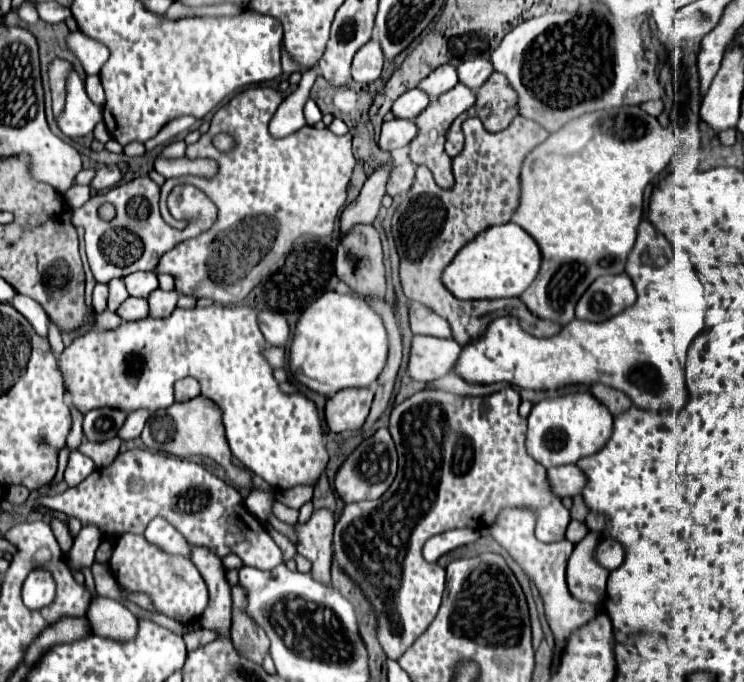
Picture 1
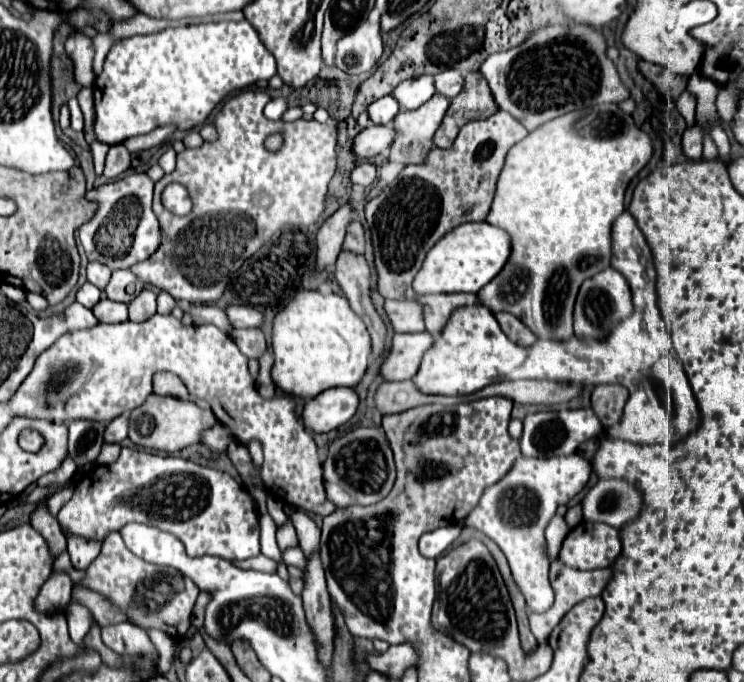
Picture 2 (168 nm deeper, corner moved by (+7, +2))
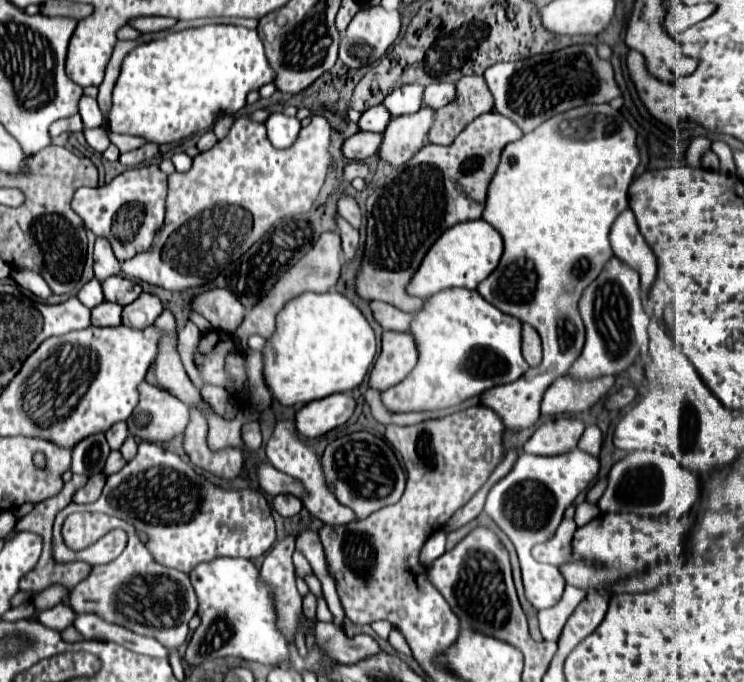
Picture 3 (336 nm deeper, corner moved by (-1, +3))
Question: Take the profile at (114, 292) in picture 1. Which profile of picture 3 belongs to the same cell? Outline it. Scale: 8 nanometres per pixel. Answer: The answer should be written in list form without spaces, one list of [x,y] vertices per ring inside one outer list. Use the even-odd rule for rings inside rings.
[[[98,237],[94,245],[94,273],[98,281],[104,281],[106,277],[120,273],[120,263],[112,253],[110,243],[102,237]]]

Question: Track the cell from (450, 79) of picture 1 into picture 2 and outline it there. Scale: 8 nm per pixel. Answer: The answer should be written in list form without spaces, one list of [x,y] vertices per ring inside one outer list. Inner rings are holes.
[[[418,76],[398,84],[392,92],[394,100],[400,104],[402,110],[420,108],[430,96],[434,94],[434,78],[432,76]]]

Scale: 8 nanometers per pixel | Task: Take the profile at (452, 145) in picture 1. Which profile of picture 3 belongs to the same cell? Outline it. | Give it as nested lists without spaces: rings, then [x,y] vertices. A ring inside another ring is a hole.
[[[462,77],[456,83],[456,99],[436,111],[436,121],[428,133],[430,143],[450,145],[468,123],[490,109],[494,109],[494,97],[488,91],[484,77]]]

